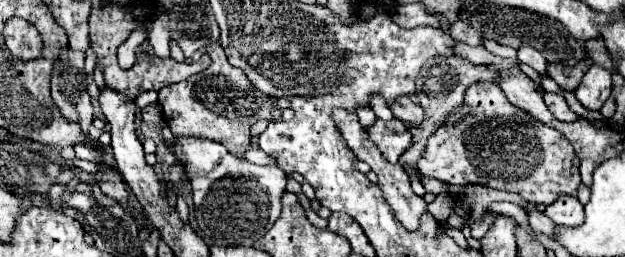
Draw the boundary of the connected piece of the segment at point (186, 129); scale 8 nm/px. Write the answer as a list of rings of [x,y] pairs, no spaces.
[[[210,44],[206,52],[210,54],[212,64],[200,74],[176,86],[162,88],[158,92],[158,102],[162,104],[162,112],[174,136],[216,140],[224,144],[232,154],[242,154],[242,150],[250,146],[250,126],[264,116],[282,116],[282,108],[276,106],[272,96],[256,90],[248,76],[226,60],[220,44]]]

